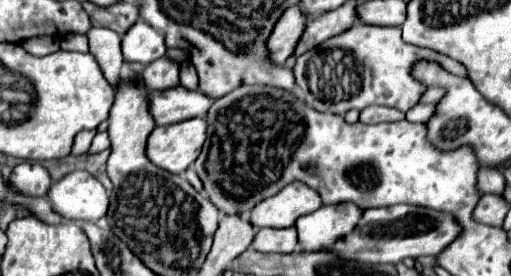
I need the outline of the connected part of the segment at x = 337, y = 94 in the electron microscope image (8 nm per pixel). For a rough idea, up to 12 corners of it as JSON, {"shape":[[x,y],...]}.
{"shape":[[356,22],[296,58],[304,102],[346,114],[408,112],[410,66],[450,56],[404,42],[398,26]]}

